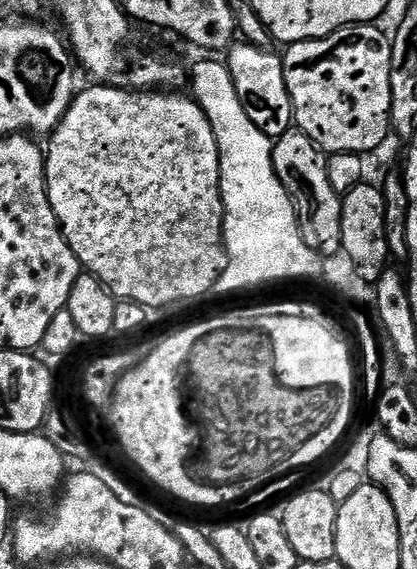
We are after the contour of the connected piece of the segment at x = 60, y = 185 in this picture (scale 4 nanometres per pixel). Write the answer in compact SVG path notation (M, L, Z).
M95 86L95 87L99 87L99 88L87 88L87 89L85 89L85 90L84 90L84 92L83 92L83 89L82 89L82 91L80 91L80 92L79 92L79 93L78 93L78 95L76 95L76 98L75 98L75 101L74 101L74 102L73 102L73 103L71 103L71 106L70 106L70 108L69 108L69 110L68 110L68 111L67 111L67 113L66 113L66 114L65 114L65 118L63 118L63 119L62 119L62 120L61 120L61 122L60 122L60 123L59 123L59 124L58 124L58 125L57 125L57 126L56 126L56 128L55 128L55 130L54 130L54 132L52 132L52 133L50 133L50 136L49 136L49 139L48 139L48 140L51 140L51 141L49 141L49 142L48 142L48 144L45 144L45 163L46 163L46 165L47 165L47 193L48 193L48 194L49 194L49 202L50 202L50 203L51 203L51 205L52 205L52 206L53 206L53 214L54 214L54 215L55 215L55 217L57 217L57 218L58 218L58 220L59 220L59 225L60 225L60 226L61 226L61 230L62 230L62 231L63 231L63 237L65 237L65 238L66 238L66 239L67 239L67 241L68 241L68 242L69 242L69 246L70 246L70 247L71 247L71 249L72 249L72 250L73 250L73 254L74 254L74 255L75 255L75 257L76 257L76 258L77 258L77 259L79 259L79 262L80 262L80 265L82 265L82 267L83 267L83 268L84 268L84 269L86 269L86 271L87 271L87 272L88 272L88 273L90 273L90 275L92 275L92 276L96 276L96 277L97 277L97 279L98 279L98 280L99 280L99 281L101 281L101 282L102 282L102 284L103 284L103 285L105 285L105 286L106 286L106 287L107 287L107 289L109 289L109 291L110 291L110 292L111 292L111 293L113 293L113 295L115 295L115 299L116 299L116 301L120 301L120 300L132 300L132 301L133 301L133 302L137 302L137 303L138 303L138 304L143 304L143 305L145 305L145 306L146 306L146 308L148 308L148 309L149 309L149 310L156 310L156 309L155 309L155 308L163 308L163 307L165 307L165 306L166 306L166 304L179 304L179 303L181 303L181 302L182 302L182 300L199 300L199 299L201 299L201 298L202 298L202 296L203 296L203 295L205 295L205 294L206 294L206 292L207 292L207 291L209 291L209 290L210 290L210 288L212 288L212 289L214 289L214 288L215 288L215 287L216 287L216 285L218 285L218 283L219 283L219 279L220 279L220 278L221 278L221 274L222 274L222 273L223 273L223 271L224 271L224 270L225 270L225 266L226 266L226 265L227 265L227 248L226 248L226 246L225 246L225 245L224 245L224 244L223 244L223 195L222 195L222 194L221 194L221 186L220 186L220 185L219 185L219 147L218 147L218 146L217 146L217 138L213 138L213 126L209 126L209 118L205 118L205 114L204 114L204 113L203 113L203 107L202 107L202 106L200 106L200 105L199 105L199 104L196 104L196 103L195 103L195 101L194 101L194 99L192 99L192 97L191 97L191 96L190 96L190 95L187 95L187 94L184 94L184 96L171 96L171 95L175 95L175 94L168 94L168 93L167 93L167 92L166 92L166 91L163 91L163 90L128 90L128 89L126 89L126 88L112 88L112 87L110 87L110 86Z

